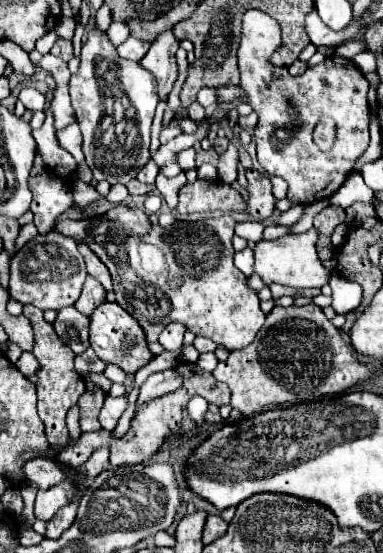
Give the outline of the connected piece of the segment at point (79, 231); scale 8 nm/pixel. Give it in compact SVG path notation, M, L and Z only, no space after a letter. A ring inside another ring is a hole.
M119 204L111 208L109 212L93 218L83 220L59 220L55 224L55 230L73 238L79 244L87 244L109 268L115 284L117 304L125 308L143 328L147 340L157 340L161 330L171 322L181 322L187 330L191 330L197 336L211 338L215 344L237 350L249 346L259 328L265 322L265 314L259 308L259 298L253 288L247 284L247 276L239 272L233 264L233 228L235 220L231 216L215 216L215 218L203 218L193 222L181 222L181 234L179 228L161 228L153 226L149 222L149 216L143 210L133 210L125 204ZM177 276L181 280L179 288L169 286L169 278Z

